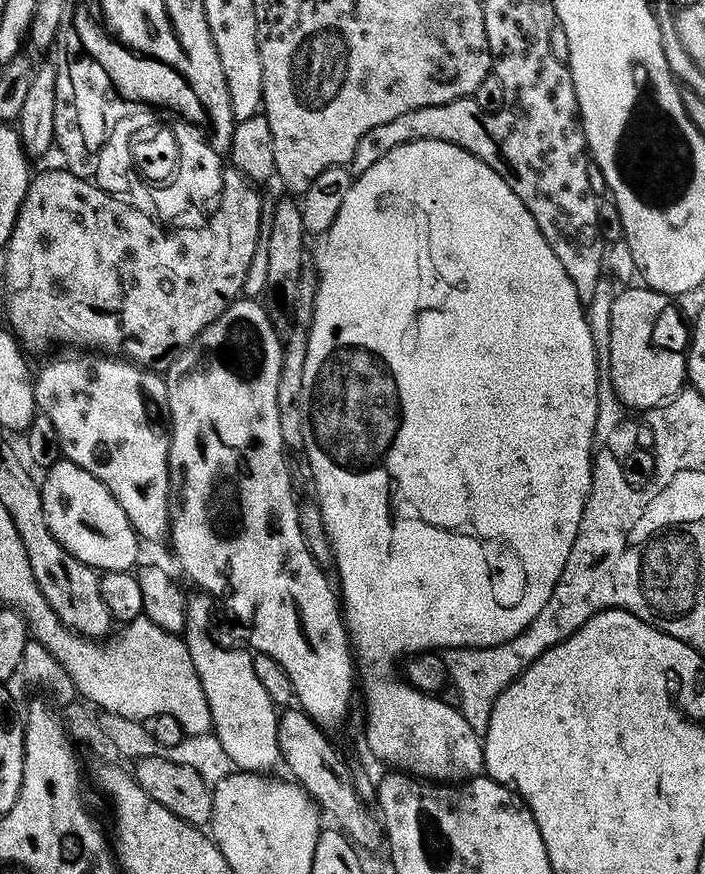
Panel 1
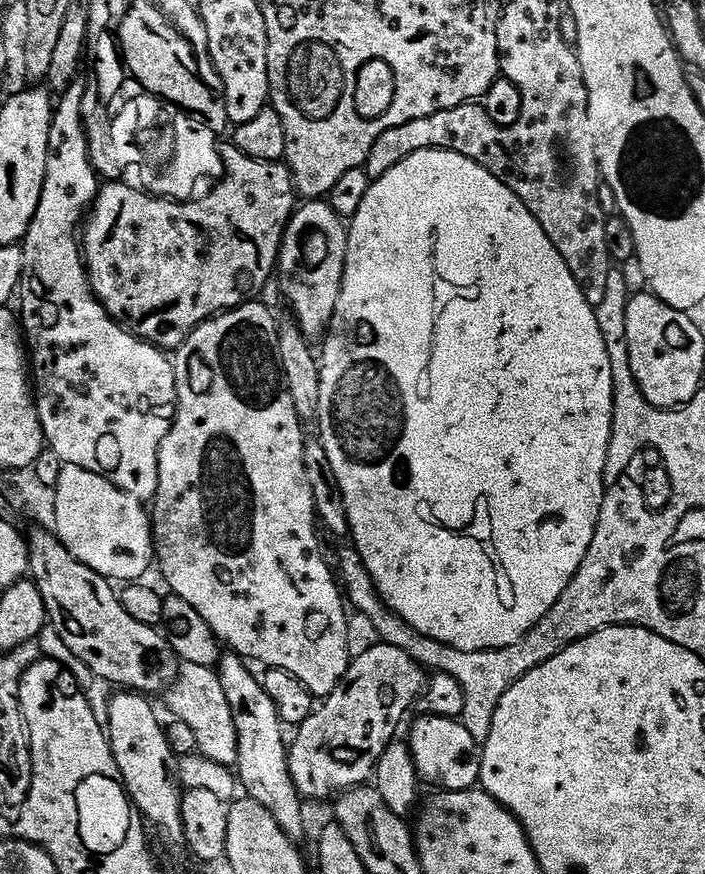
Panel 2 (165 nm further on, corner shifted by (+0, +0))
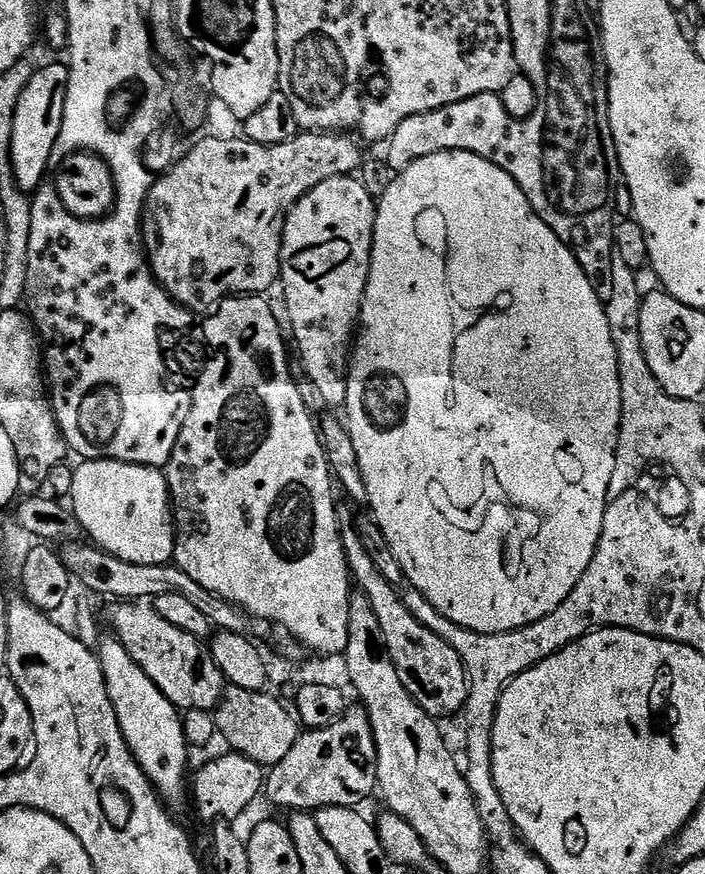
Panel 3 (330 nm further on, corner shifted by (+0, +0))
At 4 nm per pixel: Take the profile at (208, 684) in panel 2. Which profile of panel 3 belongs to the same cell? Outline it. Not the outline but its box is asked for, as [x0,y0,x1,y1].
[214,687,300,768]

